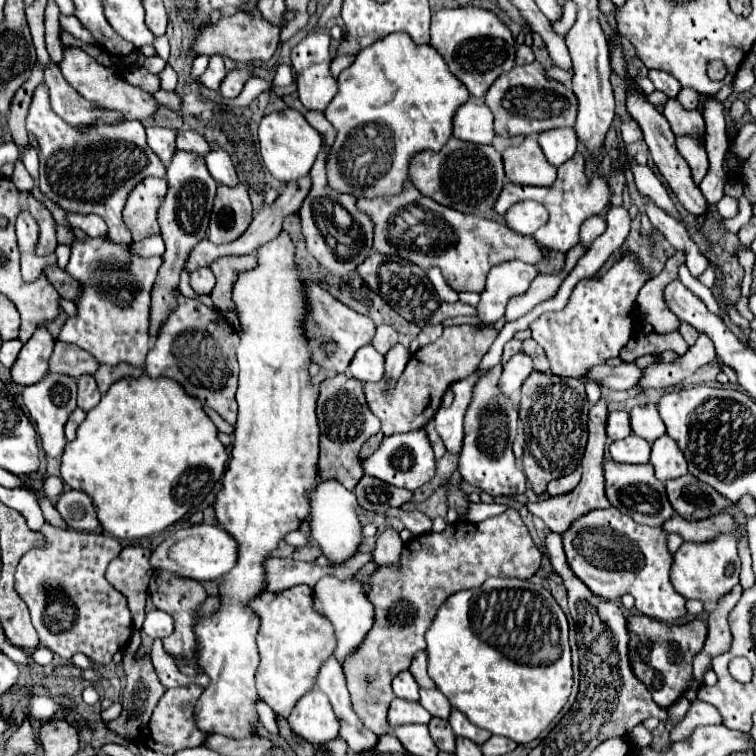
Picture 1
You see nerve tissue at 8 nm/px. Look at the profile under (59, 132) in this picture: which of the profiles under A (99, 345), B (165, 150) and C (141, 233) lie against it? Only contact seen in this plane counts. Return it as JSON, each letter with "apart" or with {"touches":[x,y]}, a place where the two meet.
{"A":{"touches":[117,241]},"B":{"touches":[152,150]},"C":{"touches":[127,199]}}

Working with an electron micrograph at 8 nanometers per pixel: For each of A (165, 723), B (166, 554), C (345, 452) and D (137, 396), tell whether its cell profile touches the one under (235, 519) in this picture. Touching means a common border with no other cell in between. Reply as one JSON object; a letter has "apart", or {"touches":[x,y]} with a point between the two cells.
{"A":{"touches":[195,719]},"B":{"touches":[237,544]},"C":{"touches":[318,431]},"D":{"touches":[225,467]}}

